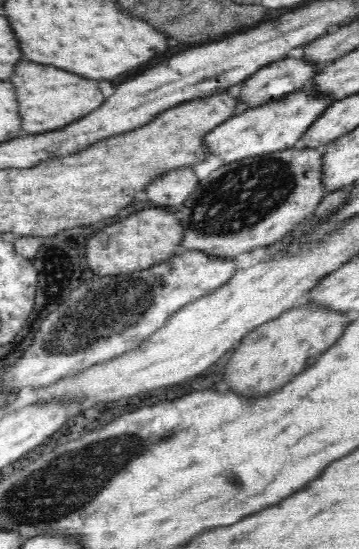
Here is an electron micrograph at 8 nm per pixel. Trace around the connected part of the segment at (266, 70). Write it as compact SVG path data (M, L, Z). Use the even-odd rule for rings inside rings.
M289 57L271 62L242 84L234 114L242 114L246 108L254 108L281 99L292 91L302 90L306 82L313 81L319 70L318 65L304 58Z

